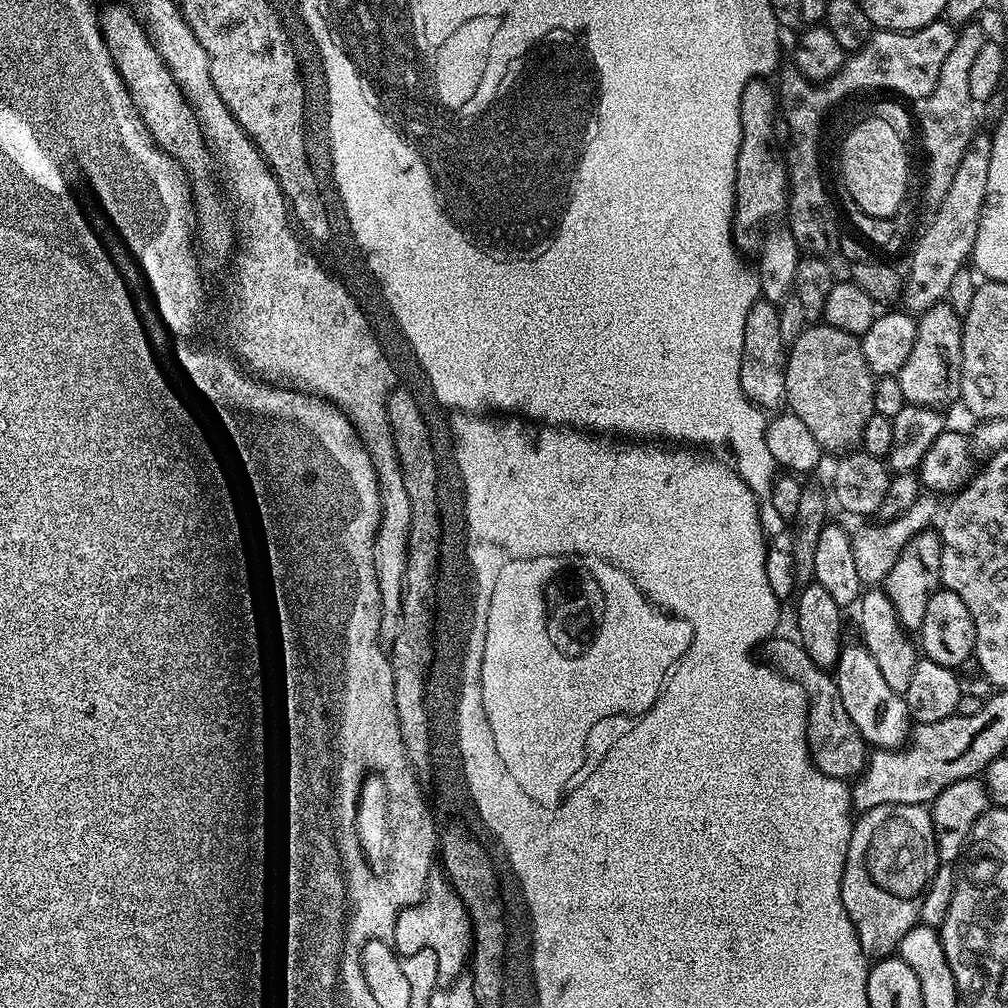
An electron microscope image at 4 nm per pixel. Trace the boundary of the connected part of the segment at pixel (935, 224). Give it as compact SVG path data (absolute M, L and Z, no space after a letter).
M977 134L972 138L972 145L962 154L962 162L958 162L958 170L954 174L954 182L950 182L950 190L946 190L946 198L935 205L932 221L925 223L922 230L928 233L928 240L916 240L920 252L911 249L910 258L924 268L924 264L936 264L936 268L963 268L964 244L960 244L960 236L956 232L968 232L968 228L978 230L978 222L982 214L982 206L986 198L986 178L990 174L990 154L992 153L991 135Z

